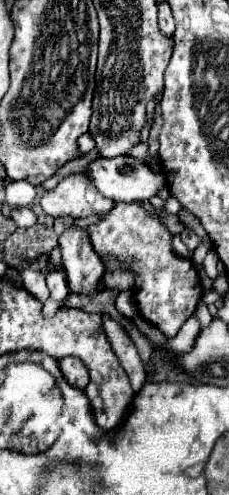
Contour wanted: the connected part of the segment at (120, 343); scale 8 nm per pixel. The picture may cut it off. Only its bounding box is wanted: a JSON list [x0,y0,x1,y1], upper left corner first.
[103,314,145,392]

